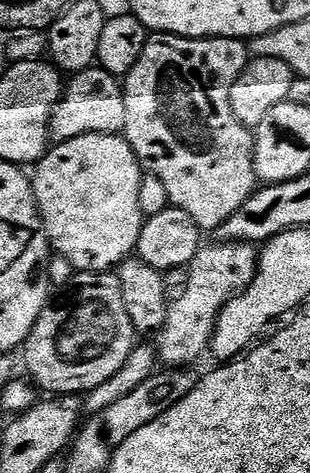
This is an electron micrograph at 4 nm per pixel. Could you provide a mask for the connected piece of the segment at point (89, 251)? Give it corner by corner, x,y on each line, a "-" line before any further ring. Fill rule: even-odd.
87,133
78,139
53,144
44,156
35,163
34,170
36,170
36,177
34,173
31,178
32,194
36,196
36,208
40,211
40,218
44,220
44,229
48,232
51,248
59,256
65,257
72,264
73,270
85,273
107,273
115,270
123,261
128,260
129,257
136,253
136,244
146,220
142,207
138,203
142,166
139,159
136,158
136,153
128,146
128,142
123,136
114,133

